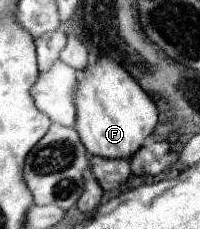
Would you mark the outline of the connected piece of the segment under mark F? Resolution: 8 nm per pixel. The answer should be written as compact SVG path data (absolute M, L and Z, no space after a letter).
M100 57L96 63L90 63L84 73L78 77L76 89L76 131L90 155L104 157L104 159L132 159L134 153L142 147L144 139L154 131L158 121L158 109L154 101L138 87L138 83L112 59Z

